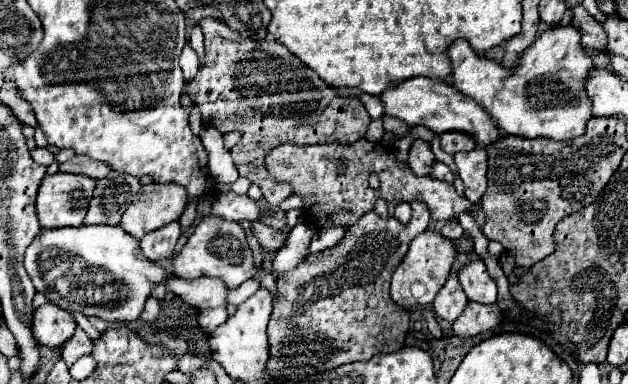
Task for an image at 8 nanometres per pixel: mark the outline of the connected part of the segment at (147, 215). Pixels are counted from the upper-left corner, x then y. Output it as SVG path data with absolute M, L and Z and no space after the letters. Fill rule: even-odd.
M147 184L121 218L121 228L141 240L147 232L179 220L187 204L187 192L179 184Z

